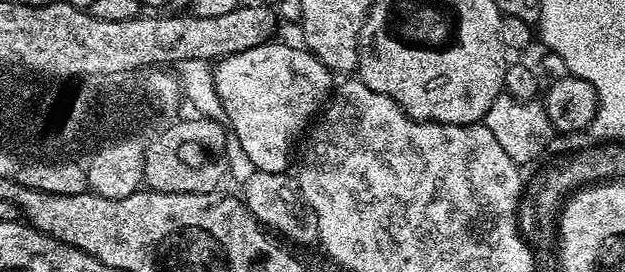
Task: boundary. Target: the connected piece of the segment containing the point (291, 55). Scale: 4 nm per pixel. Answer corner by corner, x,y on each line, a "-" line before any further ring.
275,44
258,45
240,53
228,54
214,66
213,76
215,90
223,104
226,124
231,124
230,132
239,140
241,147
245,147
245,155
249,155
255,170
286,173
295,140
297,145
301,134
308,128
309,122
316,116
317,111
322,110
332,92
333,74
310,49
300,47
298,44
297,46

